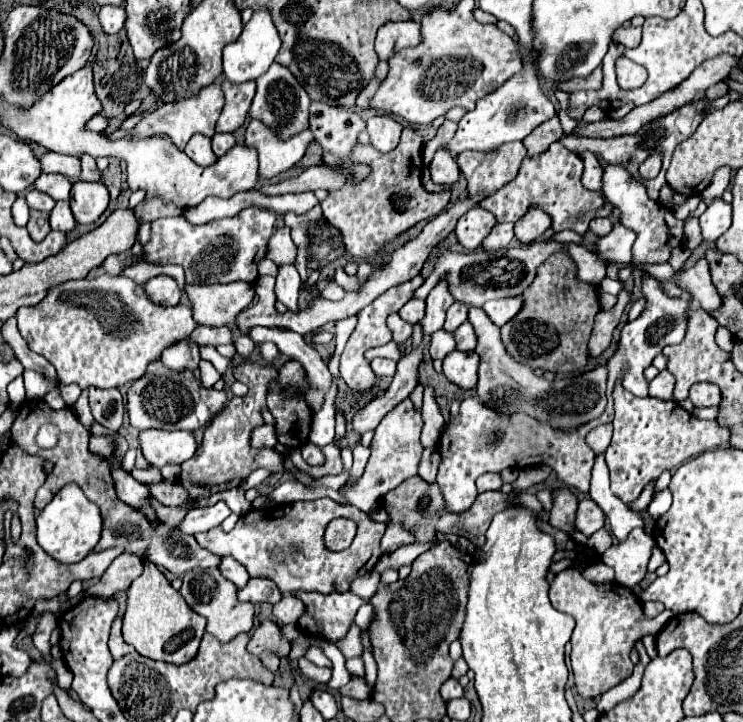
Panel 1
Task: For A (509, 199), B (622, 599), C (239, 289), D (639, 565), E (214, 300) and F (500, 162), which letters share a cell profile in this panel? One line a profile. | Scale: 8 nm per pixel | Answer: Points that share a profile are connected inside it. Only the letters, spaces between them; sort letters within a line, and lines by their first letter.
A
B
C E
D
F

